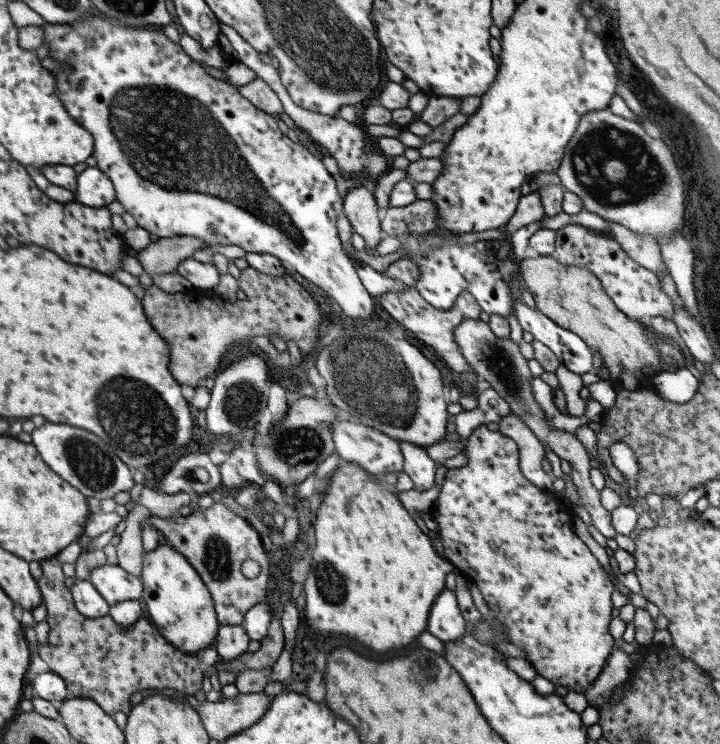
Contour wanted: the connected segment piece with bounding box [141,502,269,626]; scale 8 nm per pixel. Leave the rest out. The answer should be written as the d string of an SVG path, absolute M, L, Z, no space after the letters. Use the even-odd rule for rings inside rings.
M211 502L207 510L195 510L191 516L173 514L171 518L163 520L157 516L149 516L143 524L143 528L161 530L165 534L165 542L181 554L193 570L199 574L203 584L207 586L211 600L215 604L217 622L221 626L241 626L245 614L267 602L267 578L269 578L269 558L267 552L261 548L259 534L251 532L241 518L231 514L223 504ZM243 560L255 560L261 566L261 572L257 580L247 580L241 576L239 568Z

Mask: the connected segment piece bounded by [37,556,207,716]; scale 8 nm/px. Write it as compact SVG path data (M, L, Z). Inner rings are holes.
M55 556L41 560L41 574L37 586L47 608L45 622L49 624L47 644L37 644L37 654L47 662L49 672L65 680L67 690L75 696L89 698L107 716L117 712L129 714L129 696L141 690L177 690L183 694L195 694L199 688L207 688L203 672L197 668L197 656L181 654L167 644L157 628L151 628L147 620L139 618L133 626L119 628L107 616L89 620L73 604L71 590L65 588L65 574Z

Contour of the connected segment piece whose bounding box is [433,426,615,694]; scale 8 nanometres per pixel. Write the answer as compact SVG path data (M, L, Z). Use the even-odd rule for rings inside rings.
M485 426L473 430L463 448L467 464L451 468L441 484L433 520L439 524L439 538L445 560L479 588L487 608L503 626L507 644L523 652L523 660L533 666L535 676L563 686L567 692L585 694L605 670L607 658L615 646L609 634L611 592L615 586L607 572L597 564L587 546L573 534L573 510L559 502L553 492L531 484L517 468L517 444L501 432L489 432Z

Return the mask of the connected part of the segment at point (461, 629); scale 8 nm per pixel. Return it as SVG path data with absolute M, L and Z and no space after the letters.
M447 588L437 596L437 602L431 606L431 614L427 620L427 632L433 634L441 644L443 642L459 642L465 638L465 620L455 604L455 594Z

